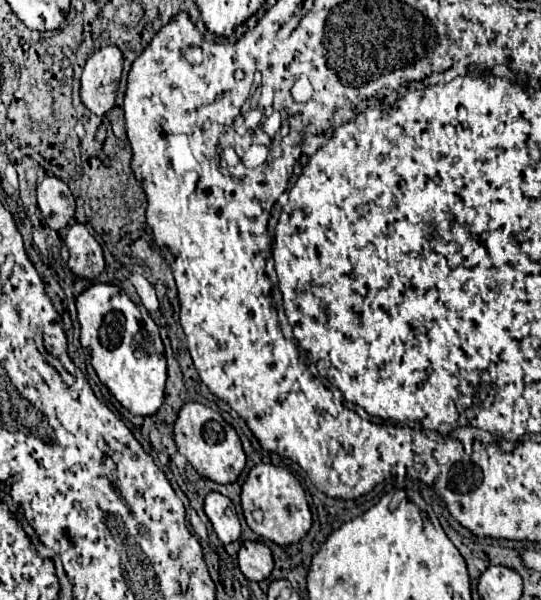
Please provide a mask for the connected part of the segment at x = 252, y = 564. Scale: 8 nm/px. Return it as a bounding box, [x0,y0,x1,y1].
[239,542,273,582]

